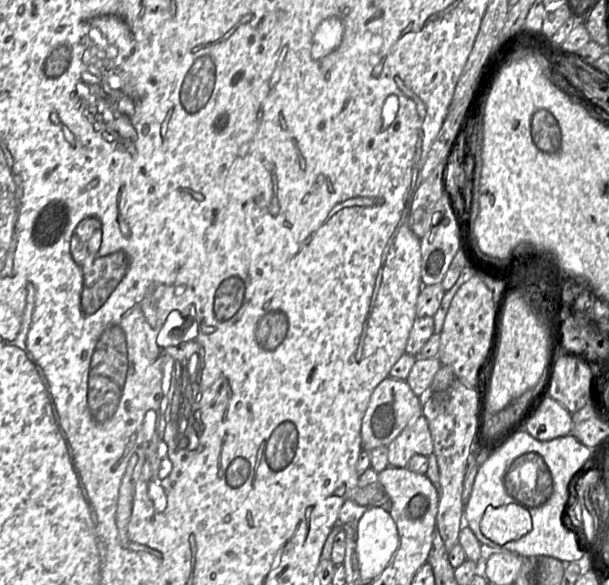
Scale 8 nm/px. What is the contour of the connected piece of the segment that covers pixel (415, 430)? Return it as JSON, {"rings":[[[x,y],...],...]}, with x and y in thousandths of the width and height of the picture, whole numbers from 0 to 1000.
{"rings":[[[691,709],[670,723],[663,735],[635,762],[637,793],[668,800],[680,778],[703,781],[711,774],[711,756],[703,721]]]}

